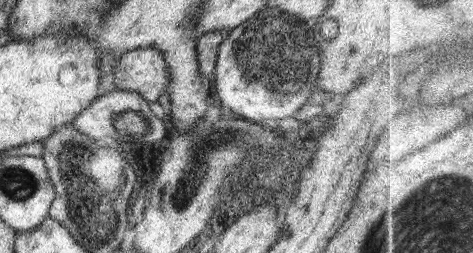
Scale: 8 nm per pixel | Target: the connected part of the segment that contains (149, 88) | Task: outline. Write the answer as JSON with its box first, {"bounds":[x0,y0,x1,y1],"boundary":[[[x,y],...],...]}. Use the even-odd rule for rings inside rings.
{"bounds":[116,48,171,102],"boundary":[[[140,48],[120,55],[116,61],[117,90],[138,93],[147,102],[157,102],[160,95],[168,93],[171,74],[162,51]]]}

